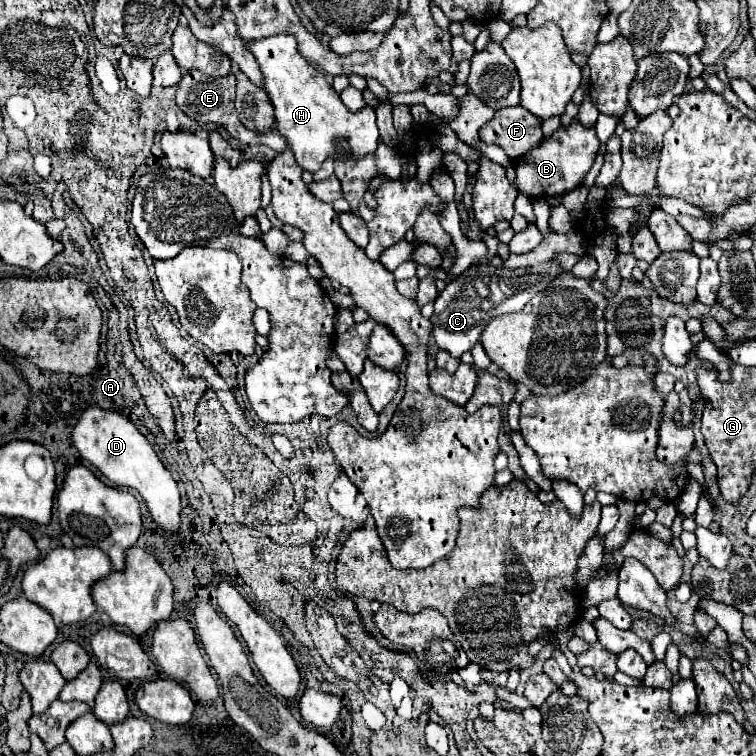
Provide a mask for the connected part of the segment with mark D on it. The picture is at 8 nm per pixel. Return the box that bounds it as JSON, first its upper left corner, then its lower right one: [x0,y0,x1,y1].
[73,406,181,534]

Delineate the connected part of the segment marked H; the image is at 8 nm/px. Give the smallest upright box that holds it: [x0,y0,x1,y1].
[249,36,379,174]

